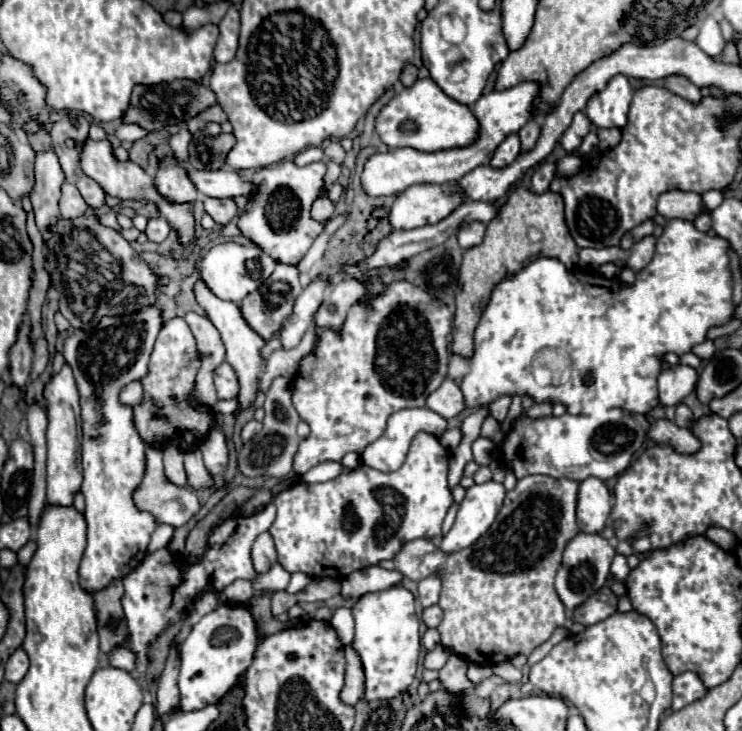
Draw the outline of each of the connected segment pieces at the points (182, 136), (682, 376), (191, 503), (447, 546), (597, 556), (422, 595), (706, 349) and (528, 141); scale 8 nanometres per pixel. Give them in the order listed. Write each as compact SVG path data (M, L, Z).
M187 129L175 133L175 135L171 137L171 141L169 141L173 157L175 157L177 161L181 161L181 163L189 159L189 151L187 151L187 149L189 149L189 141L191 141L191 135L189 135Z
M677 365L661 371L659 375L659 401L661 405L679 405L697 383L697 371L693 367Z
M147 447L145 457L147 457L147 469L145 469L145 477L141 479L141 485L133 491L133 501L137 505L137 509L147 511L151 515L155 515L161 523L169 523L173 527L183 527L191 515L195 515L201 509L199 497L195 491L191 489L181 489L173 483L169 483L163 475L163 461L161 461L161 451L155 447Z
M497 481L473 485L459 503L457 519L451 531L441 541L441 551L459 551L473 545L495 521L505 499L505 487Z
M579 533L577 537L573 537L569 541L569 545L563 553L563 565L559 567L557 577L555 577L555 589L567 609L577 609L577 605L581 605L581 601L587 601L593 593L597 593L597 589L607 585L609 567L611 567L613 557L615 557L613 545L597 533L593 533L593 535Z
M427 577L419 583L419 603L423 609L435 605L439 601L441 591L441 579L439 577Z
M706 339L703 343L699 343L699 345L695 345L691 351L699 355L701 360L710 359L715 352L715 346L712 340Z
M529 119L527 125L519 131L519 137L521 137L521 151L529 151L535 147L535 141L539 139L541 135L541 123L539 119Z

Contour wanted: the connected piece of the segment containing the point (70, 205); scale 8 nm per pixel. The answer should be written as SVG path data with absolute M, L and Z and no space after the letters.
M65 183L61 187L59 207L61 207L61 217L63 219L77 219L77 217L85 215L85 211L87 211L87 203L83 201L77 187L71 185L71 183Z

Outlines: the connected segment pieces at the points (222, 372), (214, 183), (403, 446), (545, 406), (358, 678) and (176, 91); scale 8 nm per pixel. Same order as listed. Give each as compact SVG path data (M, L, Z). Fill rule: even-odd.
M223 361L217 369L215 369L215 387L217 387L217 395L219 399L231 399L237 397L239 393L239 383L237 383L237 375L233 373L233 367Z
M185 163L185 169L189 173L189 179L197 187L199 193L207 197L237 197L237 195L249 195L253 193L253 185L245 183L235 171L219 169L219 171L199 171L193 169L189 163Z
M423 407L423 409L401 409L389 417L385 433L377 441L367 445L367 449L361 453L361 461L363 461L363 465L369 465L377 471L397 471L405 463L407 449L409 449L409 445L417 433L425 431L425 433L433 433L435 437L439 437L445 429L447 429L447 421L427 407Z
M549 401L533 403L533 407L529 407L527 415L529 415L529 417L545 417L545 415L551 415L551 409L553 409L553 405L551 405Z
M351 645L345 647L345 659L347 659L347 675L341 699L349 705L355 705L365 693L365 673L361 669L361 659L357 657L357 651Z
M171 81L171 83L151 85L151 87L137 85L131 93L131 101L123 115L123 123L135 123L149 133L157 133L169 125L179 125L179 123L189 121L191 117L199 115L211 105L217 105L215 93L195 81Z

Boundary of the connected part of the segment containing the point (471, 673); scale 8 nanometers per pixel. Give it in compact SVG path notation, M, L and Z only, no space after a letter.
M471 663L469 669L467 669L467 677L469 677L469 681L471 681L475 687L481 685L483 679L485 679L485 677L491 677L491 675L493 675L493 671L491 671L489 665L477 665L477 663Z

